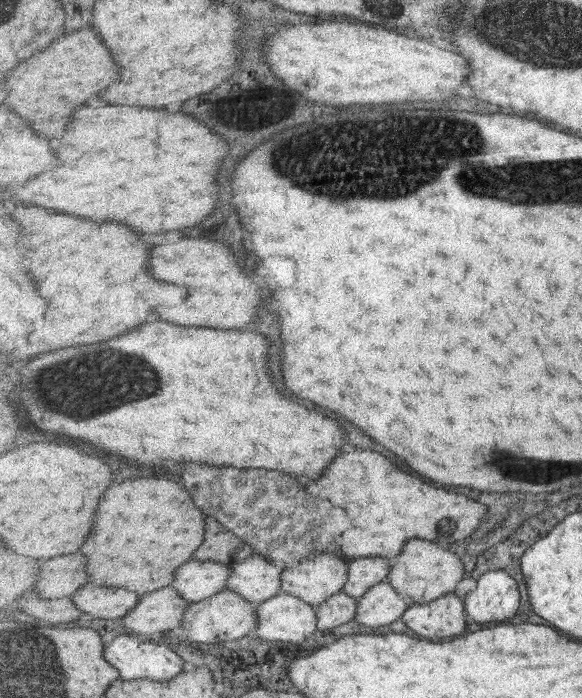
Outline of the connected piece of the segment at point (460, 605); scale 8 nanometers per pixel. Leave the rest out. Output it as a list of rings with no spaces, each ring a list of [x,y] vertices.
[[[455,593],[445,594],[428,603],[411,602],[402,623],[423,638],[439,640],[461,634],[470,619],[465,600]]]

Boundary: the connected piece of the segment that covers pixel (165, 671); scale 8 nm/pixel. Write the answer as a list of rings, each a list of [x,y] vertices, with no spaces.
[[[134,633],[118,635],[105,644],[105,659],[119,669],[120,678],[128,681],[149,678],[155,682],[167,682],[179,676],[185,666],[183,658],[169,646],[149,643],[145,638]]]

